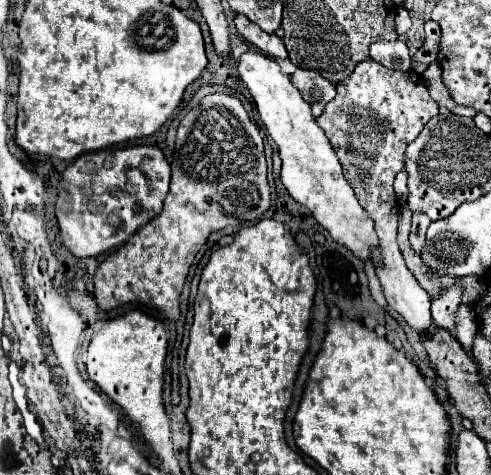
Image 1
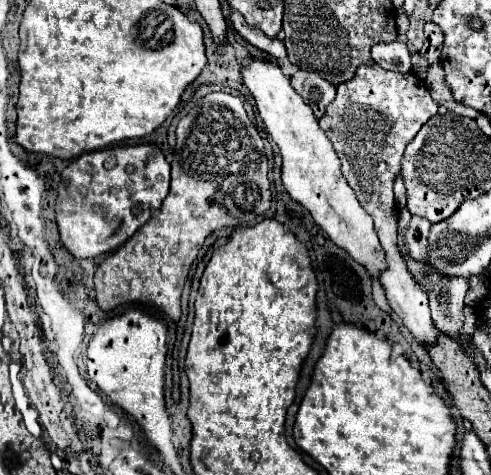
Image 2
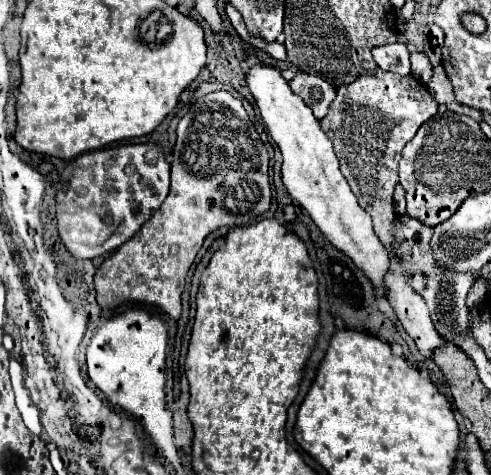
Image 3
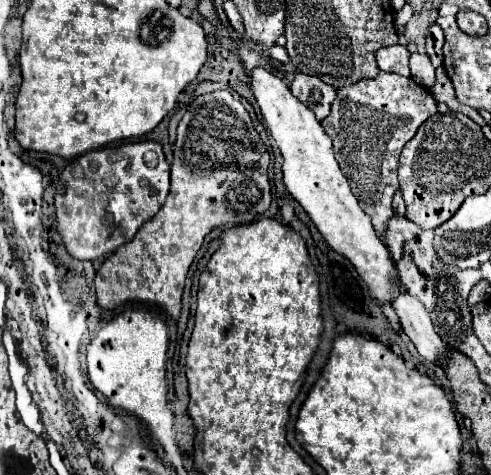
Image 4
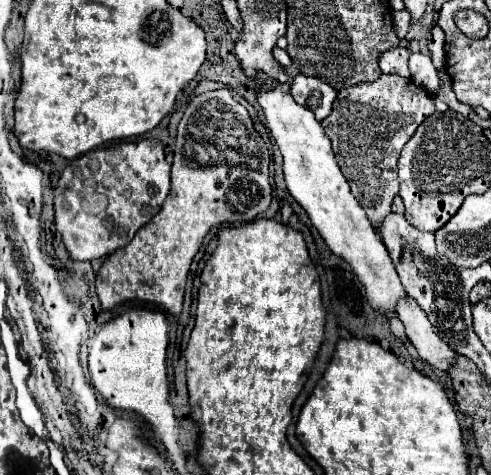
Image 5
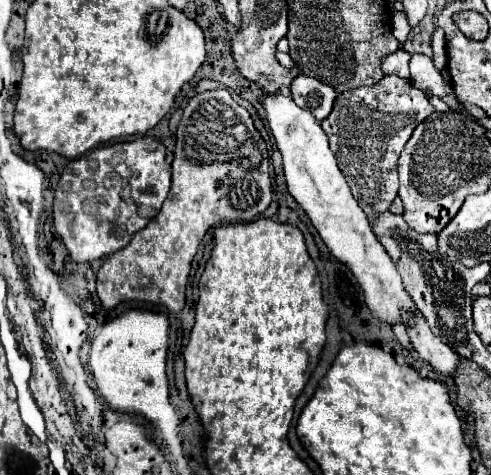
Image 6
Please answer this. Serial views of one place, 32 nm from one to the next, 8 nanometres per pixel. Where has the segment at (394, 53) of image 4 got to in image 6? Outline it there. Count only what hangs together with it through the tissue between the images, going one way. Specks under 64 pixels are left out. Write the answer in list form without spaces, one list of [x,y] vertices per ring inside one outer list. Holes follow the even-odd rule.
[[[398,50],[390,56],[384,58],[384,72],[386,74],[396,74],[400,78],[408,78],[408,62],[410,62],[410,54],[404,50]]]

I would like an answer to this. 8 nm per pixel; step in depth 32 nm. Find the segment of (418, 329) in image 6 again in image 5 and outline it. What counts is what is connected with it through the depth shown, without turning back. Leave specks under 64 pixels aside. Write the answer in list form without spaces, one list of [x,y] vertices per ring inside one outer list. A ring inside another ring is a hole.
[[[412,298],[400,300],[398,318],[406,326],[408,340],[414,344],[414,348],[418,350],[422,360],[426,360],[430,366],[434,366],[442,372],[448,372],[454,366],[456,352],[452,352],[452,348],[448,348],[448,344],[444,344],[440,340],[440,336],[432,330],[428,316],[416,304],[416,300],[412,300]]]

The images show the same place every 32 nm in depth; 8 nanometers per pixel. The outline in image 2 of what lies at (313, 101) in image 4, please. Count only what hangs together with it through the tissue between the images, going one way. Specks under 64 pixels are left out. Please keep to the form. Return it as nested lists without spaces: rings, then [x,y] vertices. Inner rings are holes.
[[[298,70],[292,76],[290,84],[304,98],[304,102],[314,110],[314,116],[316,118],[322,118],[324,116],[326,106],[336,96],[336,88],[330,82],[326,82],[322,76],[318,76],[316,72]]]

